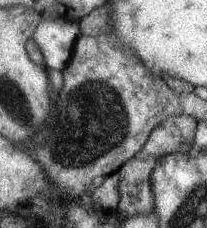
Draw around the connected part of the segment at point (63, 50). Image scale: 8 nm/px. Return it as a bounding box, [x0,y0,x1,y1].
[32,16,81,71]

